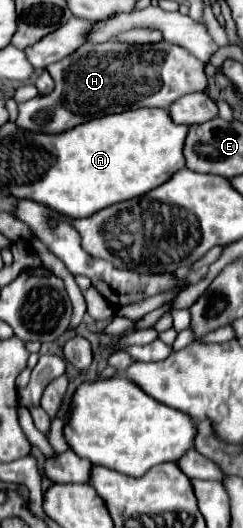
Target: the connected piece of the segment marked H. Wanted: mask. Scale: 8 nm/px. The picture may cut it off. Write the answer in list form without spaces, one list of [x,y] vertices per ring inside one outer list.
[[[166,40],[154,44],[124,44],[124,42],[84,42],[74,54],[46,68],[54,80],[54,90],[18,104],[16,124],[46,134],[60,134],[92,118],[106,114],[136,110],[136,108],[168,108],[174,100],[190,92],[206,88],[204,64],[186,48]]]

